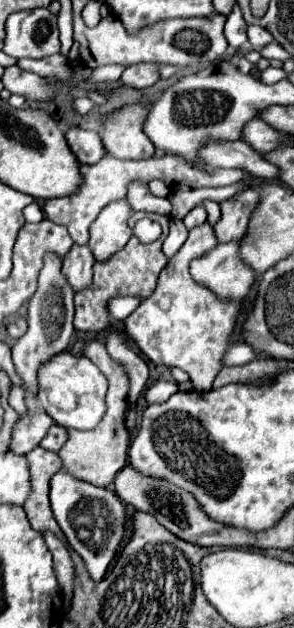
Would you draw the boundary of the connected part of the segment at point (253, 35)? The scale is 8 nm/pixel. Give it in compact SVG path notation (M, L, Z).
M249 26L247 36L249 36L249 42L251 42L253 48L263 48L263 46L267 46L273 40L273 36L261 26Z

